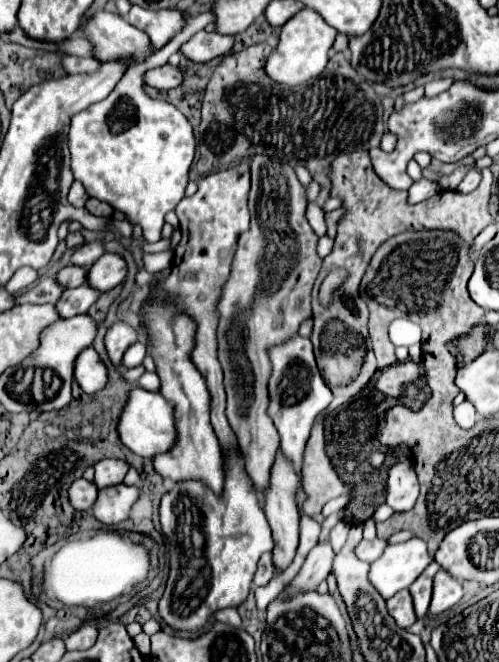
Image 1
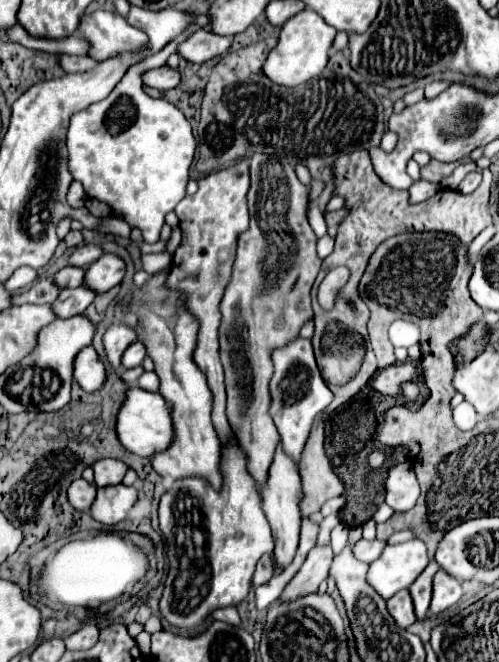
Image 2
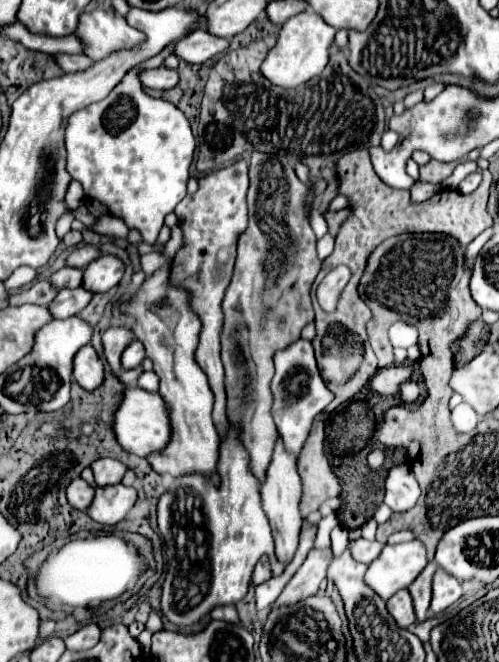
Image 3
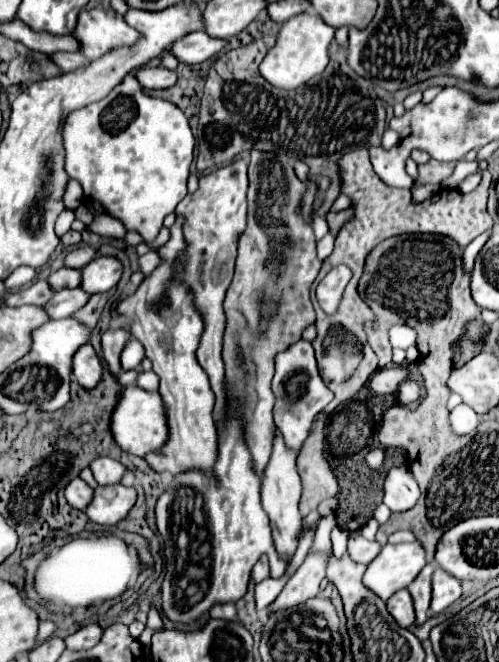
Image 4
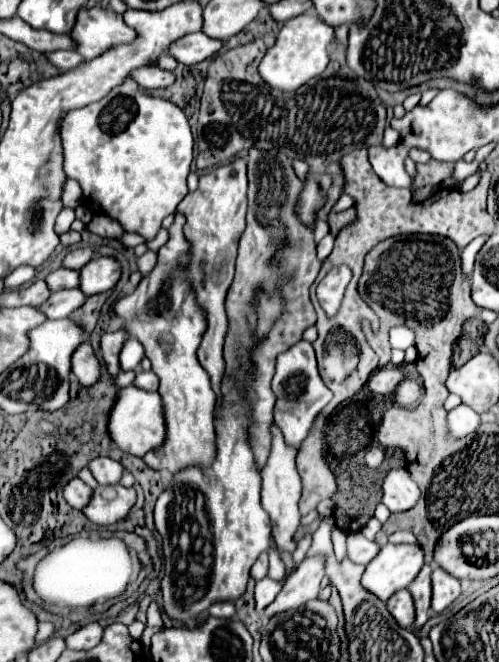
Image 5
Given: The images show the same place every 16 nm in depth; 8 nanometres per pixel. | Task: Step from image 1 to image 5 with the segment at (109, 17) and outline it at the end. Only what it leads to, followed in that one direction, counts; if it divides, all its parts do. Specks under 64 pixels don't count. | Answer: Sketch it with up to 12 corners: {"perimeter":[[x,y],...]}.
{"perimeter":[[82,8],[70,32],[76,52],[94,60],[138,38],[122,14]]}

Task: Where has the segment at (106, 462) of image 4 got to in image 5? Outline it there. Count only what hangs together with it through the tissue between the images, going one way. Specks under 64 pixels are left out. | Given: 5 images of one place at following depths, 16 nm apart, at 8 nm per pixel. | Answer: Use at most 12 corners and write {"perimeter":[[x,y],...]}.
{"perimeter":[[96,458],[88,468],[98,484],[118,484],[124,466]]}

